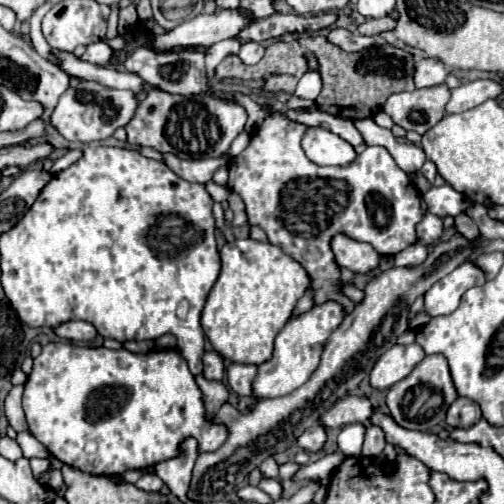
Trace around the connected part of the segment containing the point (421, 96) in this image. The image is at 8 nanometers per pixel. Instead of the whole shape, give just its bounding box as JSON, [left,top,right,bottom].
[381,84,449,134]

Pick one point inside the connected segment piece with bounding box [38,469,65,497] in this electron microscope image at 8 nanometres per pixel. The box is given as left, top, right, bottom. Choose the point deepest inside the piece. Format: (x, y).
(54, 478)

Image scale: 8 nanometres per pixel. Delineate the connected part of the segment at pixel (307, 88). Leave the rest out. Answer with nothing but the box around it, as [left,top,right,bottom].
[295,62,321,100]

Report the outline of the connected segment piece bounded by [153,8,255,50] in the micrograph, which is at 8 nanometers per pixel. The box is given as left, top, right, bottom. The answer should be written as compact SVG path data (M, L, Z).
M221 10L215 14L199 14L197 18L181 22L181 26L173 28L169 34L155 36L155 50L171 50L171 48L209 48L215 42L237 38L239 32L249 26L255 18L243 10Z

